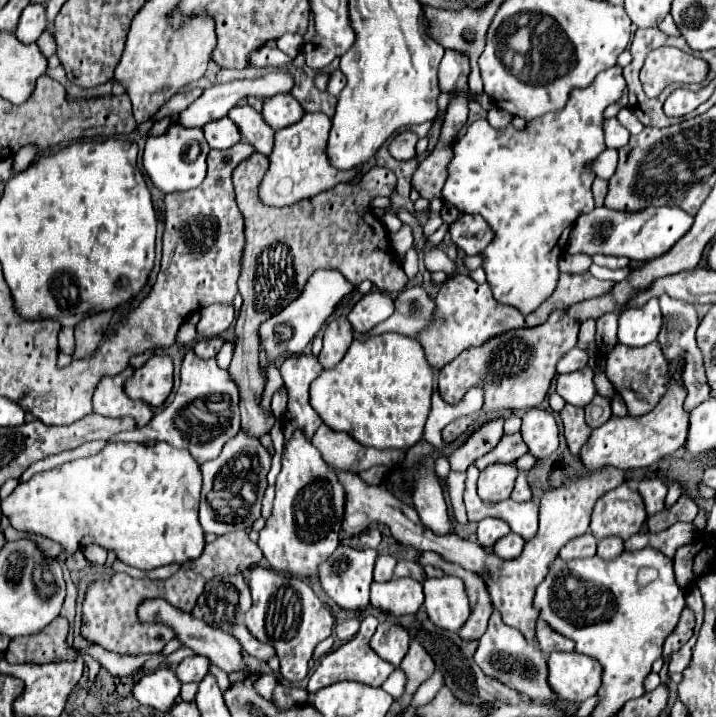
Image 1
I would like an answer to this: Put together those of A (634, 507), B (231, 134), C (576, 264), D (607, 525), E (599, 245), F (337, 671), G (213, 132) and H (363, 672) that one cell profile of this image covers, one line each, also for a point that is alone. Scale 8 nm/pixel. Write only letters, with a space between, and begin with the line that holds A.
A D
B G
C
E
F H

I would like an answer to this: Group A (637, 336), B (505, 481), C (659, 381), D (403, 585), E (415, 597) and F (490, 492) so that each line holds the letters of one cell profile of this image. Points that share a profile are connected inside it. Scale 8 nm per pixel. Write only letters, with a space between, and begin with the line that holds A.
A
B F
C
D E

